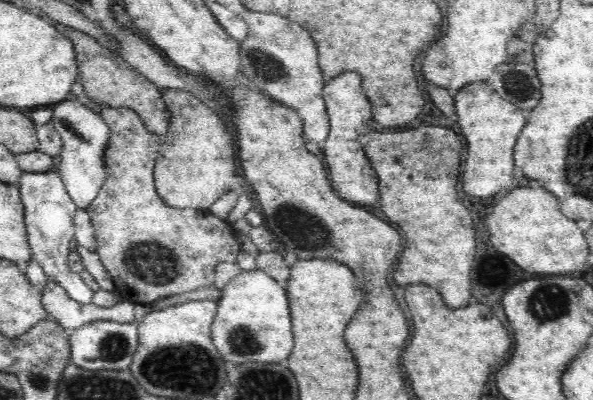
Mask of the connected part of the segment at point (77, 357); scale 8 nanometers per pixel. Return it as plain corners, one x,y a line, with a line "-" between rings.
94,321
75,328
70,337
71,363
87,372
123,371
132,364
139,345
138,324
116,321

